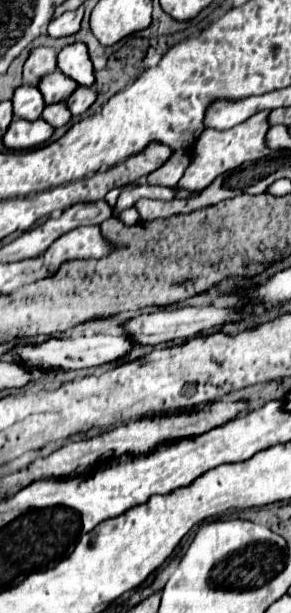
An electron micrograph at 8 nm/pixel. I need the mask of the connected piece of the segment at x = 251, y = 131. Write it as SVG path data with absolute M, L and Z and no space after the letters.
M259 111L259 113L251 115L249 119L245 119L243 123L239 123L239 125L227 129L227 131L205 129L201 133L201 137L197 139L197 143L193 143L191 163L185 169L177 187L183 187L187 191L199 191L199 189L207 187L207 183L211 183L217 175L221 175L225 171L231 171L245 161L253 161L253 159L261 159L261 157L269 155L269 149L263 143L263 137L269 129L269 113L271 111Z

